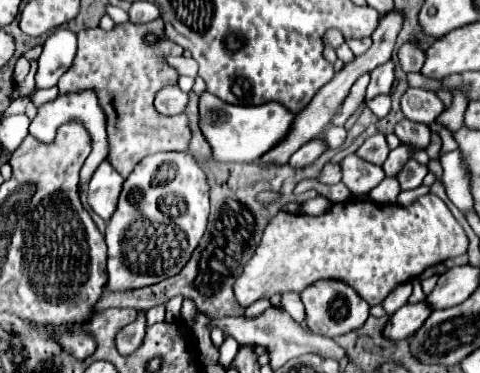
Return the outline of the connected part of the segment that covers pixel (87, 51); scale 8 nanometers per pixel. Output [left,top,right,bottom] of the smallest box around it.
[59,19,191,179]

